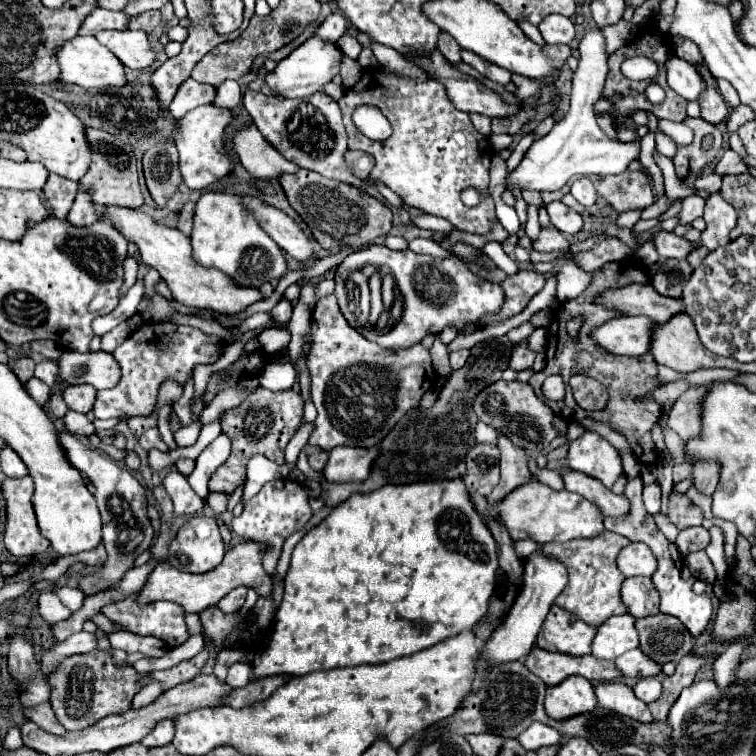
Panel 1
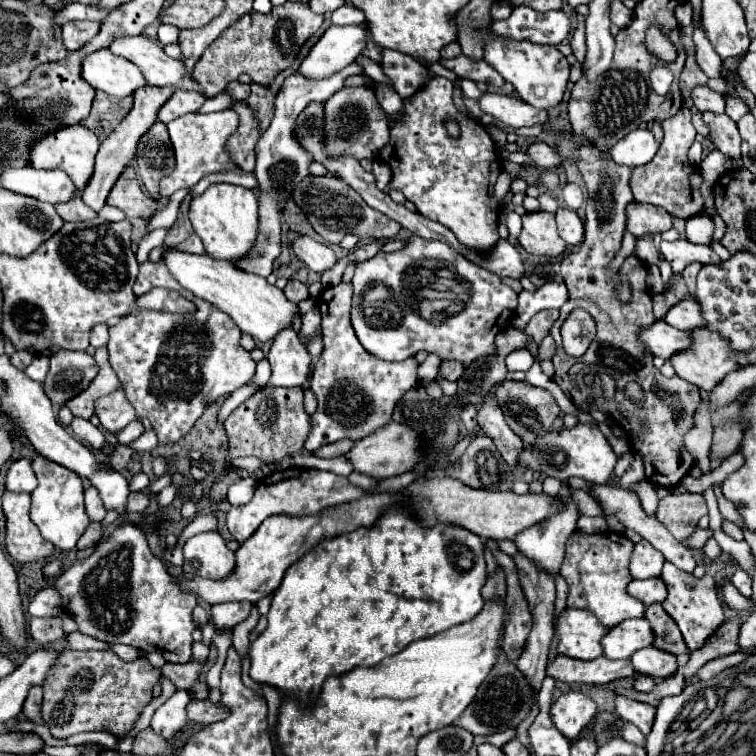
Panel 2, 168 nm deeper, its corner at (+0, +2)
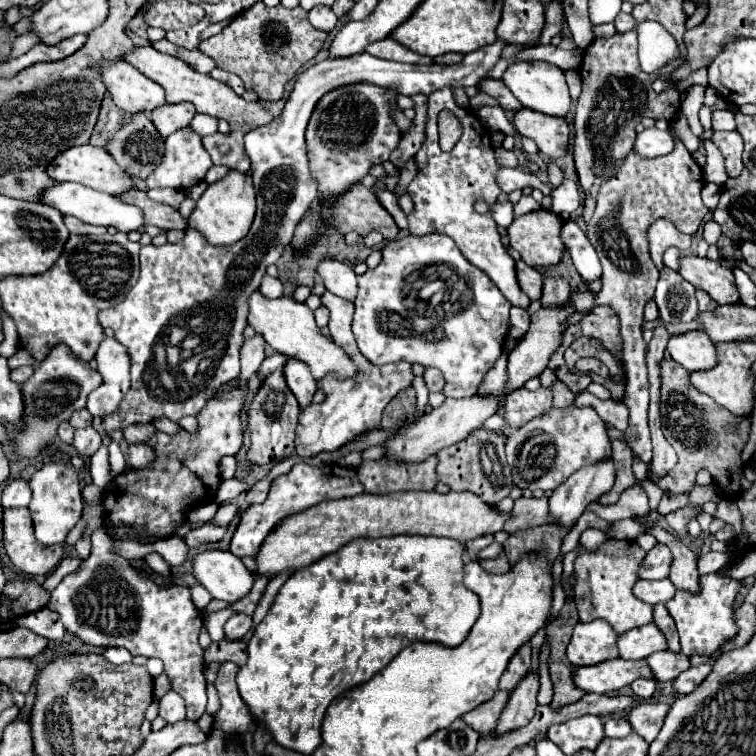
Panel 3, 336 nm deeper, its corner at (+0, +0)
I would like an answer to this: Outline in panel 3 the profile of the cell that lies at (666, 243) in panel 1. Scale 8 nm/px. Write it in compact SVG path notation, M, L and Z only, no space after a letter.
M681 256L679 274L695 288L705 290L717 304L739 304L739 290L733 272L719 262L699 256Z

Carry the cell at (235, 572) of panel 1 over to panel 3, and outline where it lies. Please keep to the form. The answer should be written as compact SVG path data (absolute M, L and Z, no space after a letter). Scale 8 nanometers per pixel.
M395 492L395 494L367 494L345 500L325 500L309 512L301 512L293 520L285 520L269 540L257 552L257 568L261 574L277 576L283 570L305 568L319 558L337 552L341 546L355 538L379 538L397 534L421 534L421 536L445 536L461 544L503 530L509 514L495 512L481 498L471 492Z

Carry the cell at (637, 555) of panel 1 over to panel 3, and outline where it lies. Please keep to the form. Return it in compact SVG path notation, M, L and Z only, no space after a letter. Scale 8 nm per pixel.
M657 544L641 562L639 568L639 578L645 580L665 580L669 576L669 568L671 568L673 556L669 552L669 548L665 548L665 544Z

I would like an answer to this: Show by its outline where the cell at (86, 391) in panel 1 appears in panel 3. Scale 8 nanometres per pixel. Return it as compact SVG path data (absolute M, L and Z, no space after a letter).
M77 410L77 412L73 412L73 416L69 418L69 424L71 424L73 428L87 428L87 426L91 426L91 420L93 420L93 416L89 416L87 410Z

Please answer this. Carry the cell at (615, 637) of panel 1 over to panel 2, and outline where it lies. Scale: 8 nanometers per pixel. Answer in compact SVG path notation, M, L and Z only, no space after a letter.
M645 618L623 620L621 624L609 628L609 632L601 638L603 654L607 658L631 658L631 654L639 648L651 646L653 630Z

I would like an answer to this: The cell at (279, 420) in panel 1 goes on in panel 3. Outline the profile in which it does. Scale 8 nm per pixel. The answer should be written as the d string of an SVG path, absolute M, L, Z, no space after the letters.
M275 370L271 372L255 400L251 402L251 408L249 408L249 430L251 430L251 448L247 452L247 458L251 464L275 464L287 456L291 456L295 452L295 426L297 426L297 418L299 418L299 404L297 404L297 398L293 396L293 392L289 390L287 382L285 382L285 376L283 376L283 370Z

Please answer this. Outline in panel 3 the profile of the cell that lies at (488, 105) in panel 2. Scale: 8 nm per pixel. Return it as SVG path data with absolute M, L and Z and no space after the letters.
M523 108L515 114L515 126L521 136L531 138L539 146L539 150L551 160L567 154L569 124L565 122L565 118L551 118Z

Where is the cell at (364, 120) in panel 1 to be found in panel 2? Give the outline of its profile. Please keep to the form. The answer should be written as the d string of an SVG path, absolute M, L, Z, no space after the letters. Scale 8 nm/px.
M343 88L325 102L325 138L329 156L353 154L357 156L357 160L377 156L377 150L381 150L385 142L389 142L389 126L385 112L371 88Z

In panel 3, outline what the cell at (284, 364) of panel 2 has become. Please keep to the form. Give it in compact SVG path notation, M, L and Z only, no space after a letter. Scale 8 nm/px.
M287 360L283 372L285 372L285 380L289 388L293 390L299 406L307 408L317 390L313 376L309 376L309 368L305 368L305 364L301 364L299 360Z

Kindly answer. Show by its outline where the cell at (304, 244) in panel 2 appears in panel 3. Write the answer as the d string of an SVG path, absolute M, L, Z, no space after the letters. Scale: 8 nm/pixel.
M323 260L317 266L317 274L323 278L323 284L329 292L355 302L357 298L357 276L353 268L339 260Z

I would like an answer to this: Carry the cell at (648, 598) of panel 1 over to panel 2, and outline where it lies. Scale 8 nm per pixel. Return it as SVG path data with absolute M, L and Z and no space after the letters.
M649 578L649 580L631 580L627 586L627 592L641 600L645 606L655 604L655 602L663 602L665 600L665 584L661 578Z

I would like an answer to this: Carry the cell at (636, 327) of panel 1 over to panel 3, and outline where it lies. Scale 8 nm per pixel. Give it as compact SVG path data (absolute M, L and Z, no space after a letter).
M703 330L687 332L683 336L669 338L667 346L671 358L679 362L687 372L711 370L717 366L717 350Z

